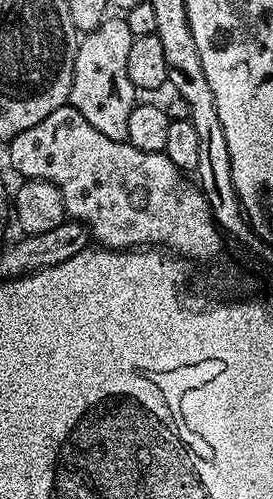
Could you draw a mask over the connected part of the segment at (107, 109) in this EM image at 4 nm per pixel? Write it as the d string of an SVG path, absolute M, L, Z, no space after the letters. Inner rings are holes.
M106 17L95 30L86 31L80 36L75 53L75 73L68 106L83 113L83 117L87 117L87 121L91 121L91 125L95 125L95 129L99 129L103 137L111 137L111 141L127 140L127 121L131 118L131 113L139 99L139 92L134 87L131 77L127 77L127 52L131 50L134 38L125 18Z

